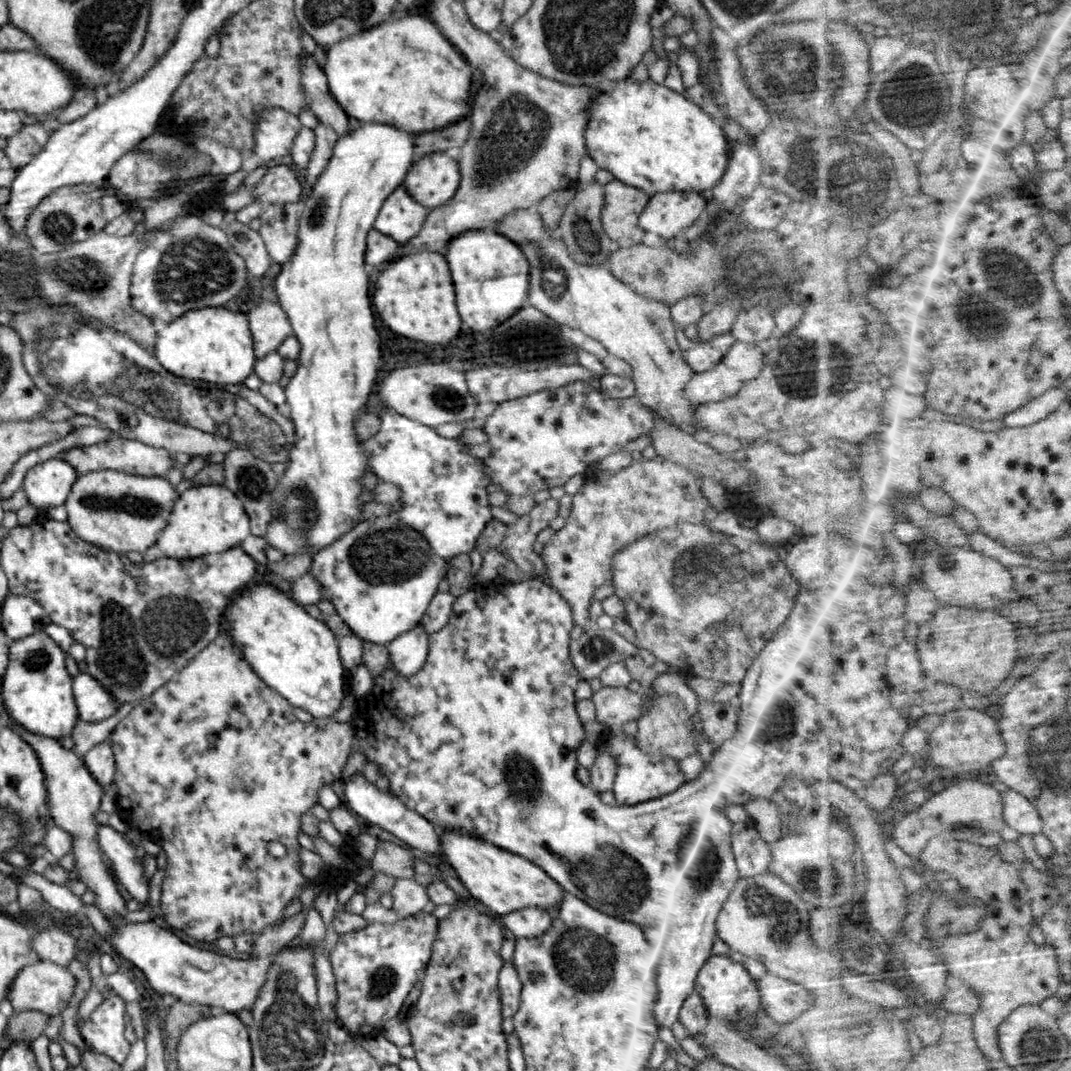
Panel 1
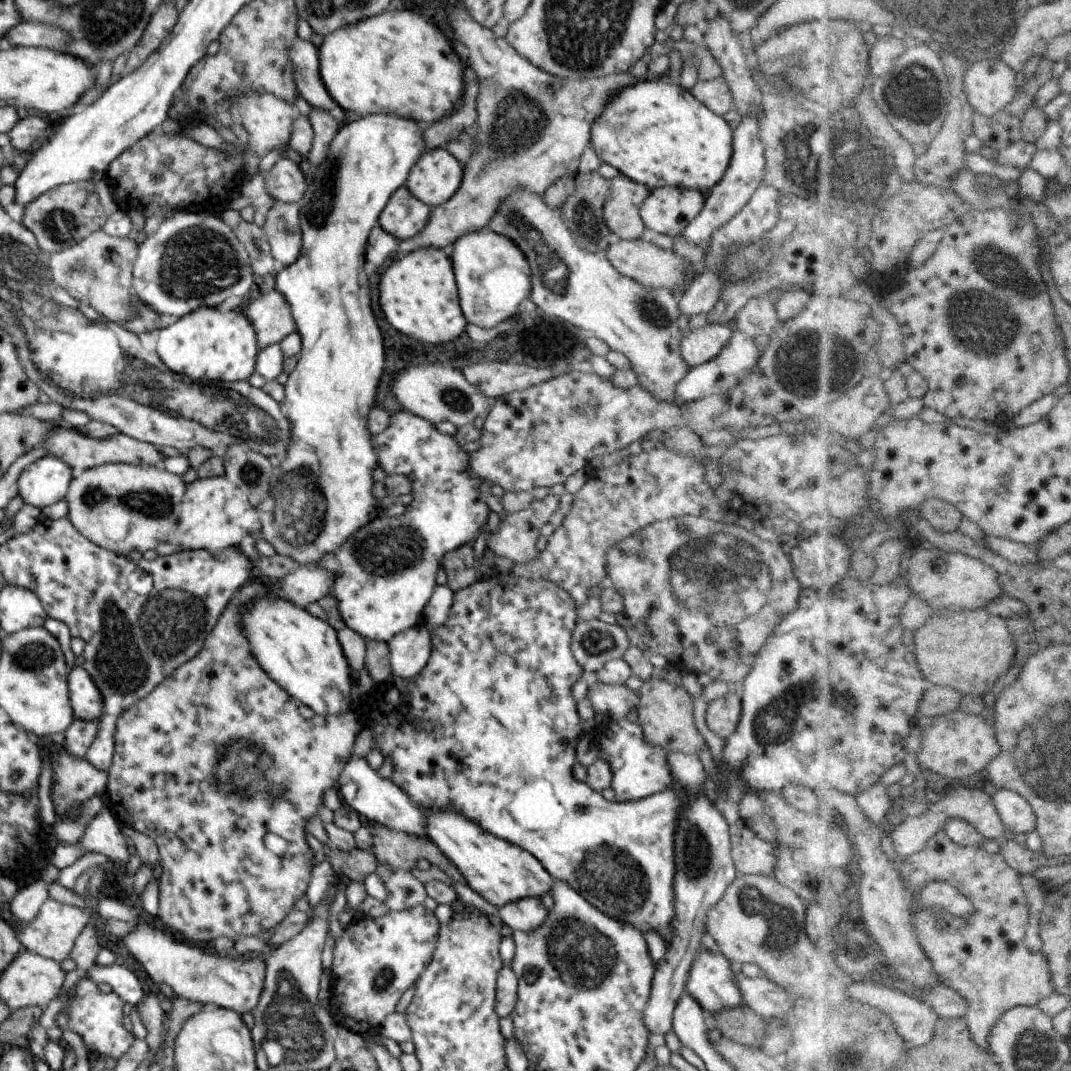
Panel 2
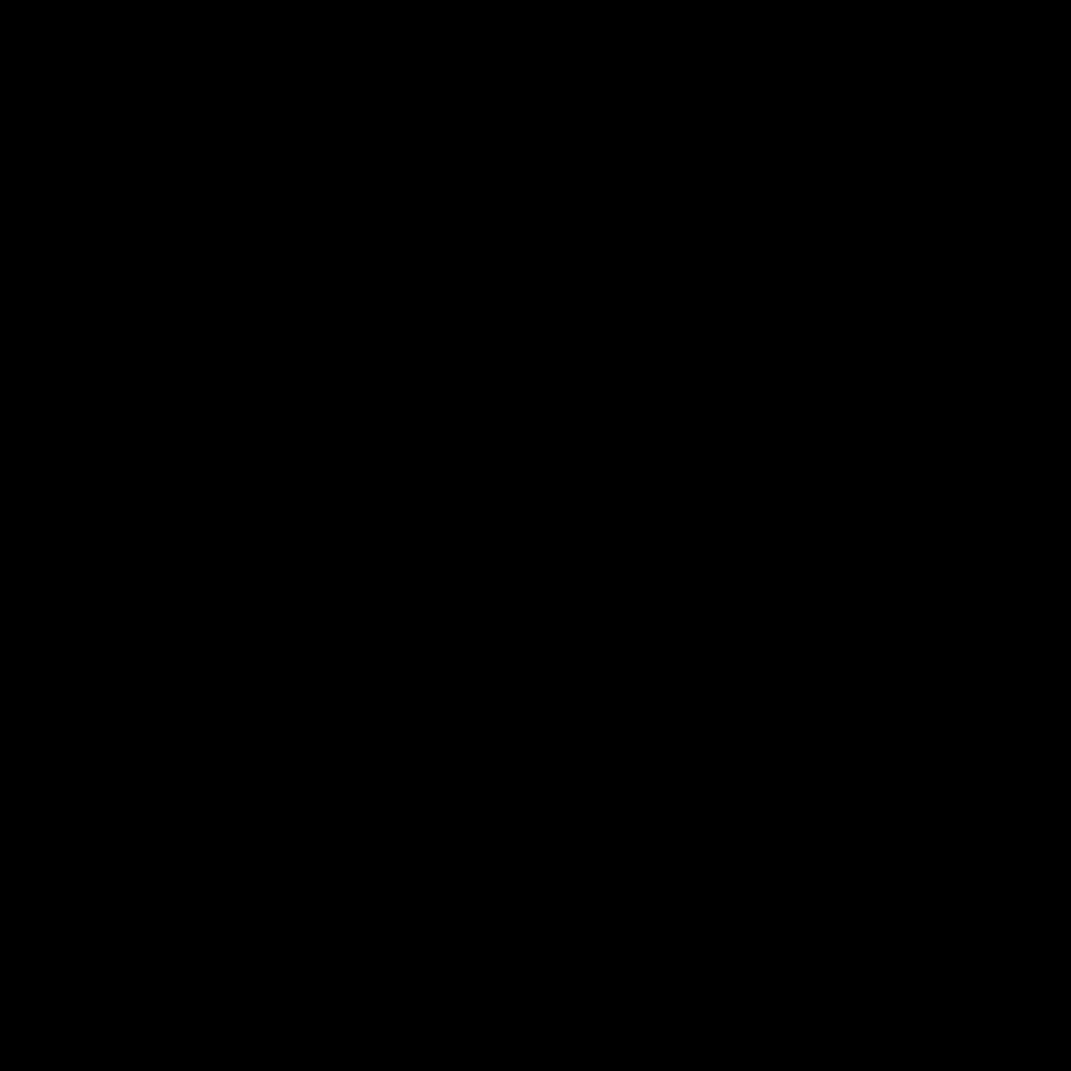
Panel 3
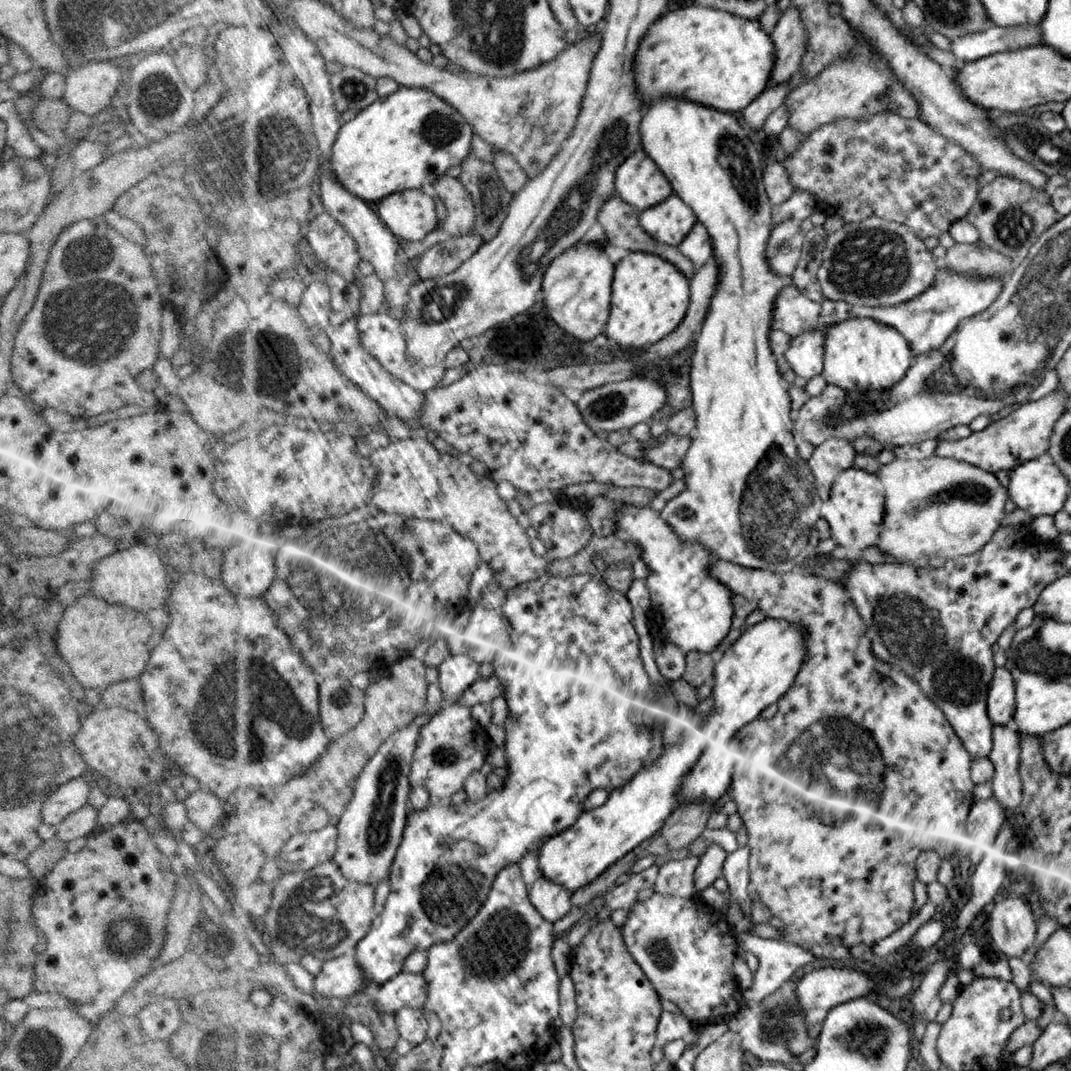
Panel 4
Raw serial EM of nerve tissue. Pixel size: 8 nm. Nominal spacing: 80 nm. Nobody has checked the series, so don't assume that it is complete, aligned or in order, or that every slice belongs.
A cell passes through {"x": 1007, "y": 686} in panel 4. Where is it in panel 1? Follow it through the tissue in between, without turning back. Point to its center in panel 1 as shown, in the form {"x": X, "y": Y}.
{"x": 94, "y": 704}

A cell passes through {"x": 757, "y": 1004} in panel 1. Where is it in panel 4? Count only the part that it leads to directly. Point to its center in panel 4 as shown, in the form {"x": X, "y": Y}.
{"x": 580, "y": 719}

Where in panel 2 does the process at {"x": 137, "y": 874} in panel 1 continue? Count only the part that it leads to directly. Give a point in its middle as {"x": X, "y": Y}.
{"x": 102, "y": 835}

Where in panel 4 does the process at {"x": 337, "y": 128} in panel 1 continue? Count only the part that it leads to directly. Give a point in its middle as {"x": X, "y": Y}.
{"x": 788, "y": 38}

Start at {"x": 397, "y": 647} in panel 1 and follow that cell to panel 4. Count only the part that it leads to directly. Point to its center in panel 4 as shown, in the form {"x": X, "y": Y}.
{"x": 669, "y": 660}

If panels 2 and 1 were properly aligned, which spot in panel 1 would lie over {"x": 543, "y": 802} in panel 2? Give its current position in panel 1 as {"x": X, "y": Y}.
{"x": 541, "y": 806}

